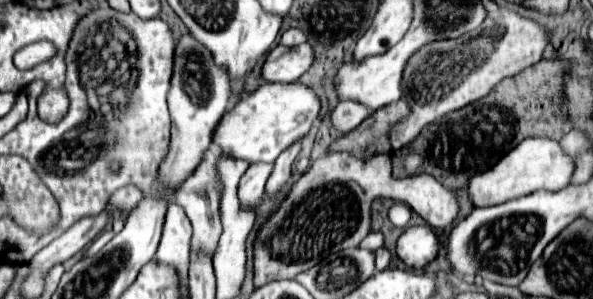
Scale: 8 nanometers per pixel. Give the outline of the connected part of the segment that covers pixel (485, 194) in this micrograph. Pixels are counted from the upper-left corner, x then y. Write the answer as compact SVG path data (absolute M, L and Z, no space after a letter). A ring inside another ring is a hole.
M526 138L510 154L500 158L490 170L476 174L468 180L468 196L474 208L496 206L508 200L532 194L536 190L562 190L570 184L574 162L562 152L560 144L548 138Z

